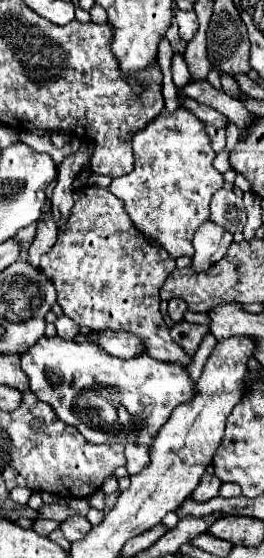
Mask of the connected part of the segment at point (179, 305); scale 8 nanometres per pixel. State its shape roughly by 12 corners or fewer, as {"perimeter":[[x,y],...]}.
{"perimeter":[[183,299],[169,301],[169,317],[181,323],[187,303]]}

